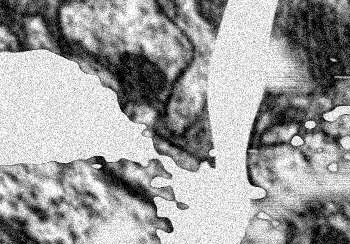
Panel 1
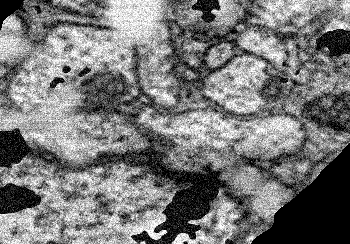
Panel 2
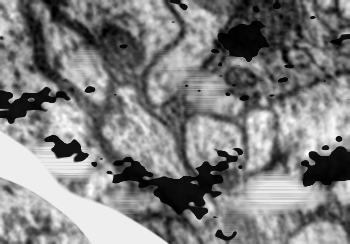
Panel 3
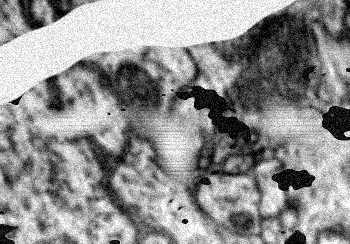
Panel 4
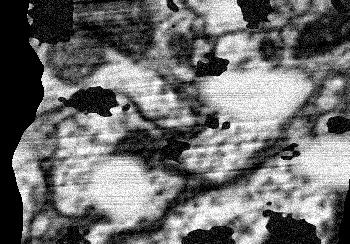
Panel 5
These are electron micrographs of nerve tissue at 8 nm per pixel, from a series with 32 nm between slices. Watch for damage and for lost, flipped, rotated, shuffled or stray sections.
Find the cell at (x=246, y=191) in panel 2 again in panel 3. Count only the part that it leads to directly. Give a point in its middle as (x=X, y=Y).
(x=149, y=202)

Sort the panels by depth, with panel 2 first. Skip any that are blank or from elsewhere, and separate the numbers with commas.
2, 3, 4, 5, 1

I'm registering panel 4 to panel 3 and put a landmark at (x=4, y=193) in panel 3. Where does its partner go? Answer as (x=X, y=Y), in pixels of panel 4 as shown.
(x=33, y=221)

